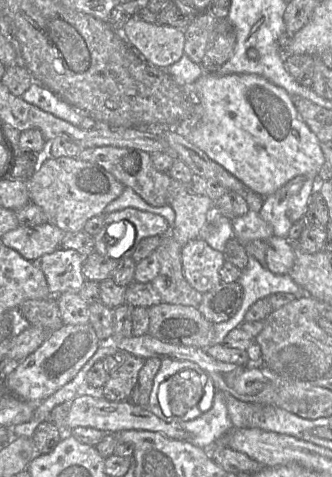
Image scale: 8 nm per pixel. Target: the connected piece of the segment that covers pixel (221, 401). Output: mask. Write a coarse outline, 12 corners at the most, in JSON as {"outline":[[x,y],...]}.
{"outline":[[225,394],[181,422],[187,442],[210,450],[233,428]]}

